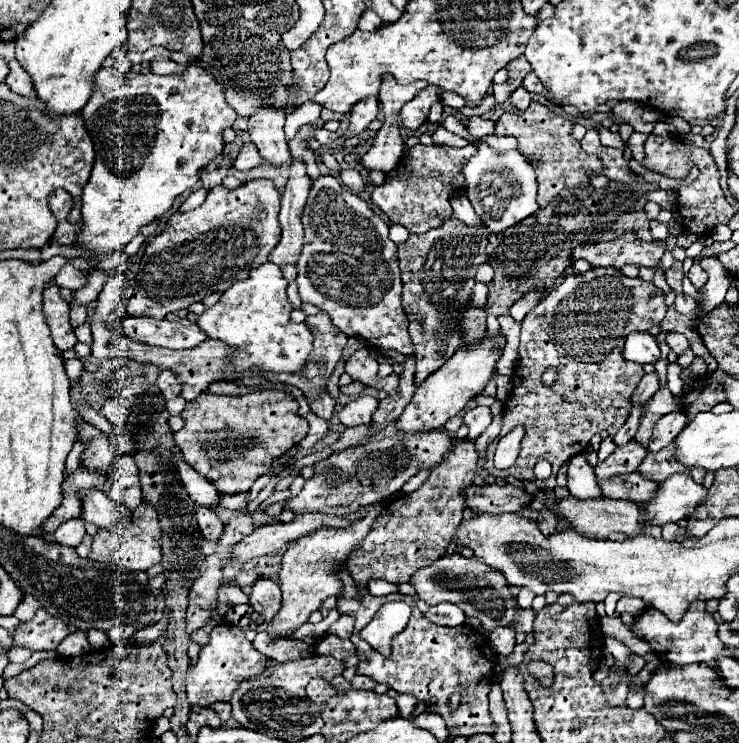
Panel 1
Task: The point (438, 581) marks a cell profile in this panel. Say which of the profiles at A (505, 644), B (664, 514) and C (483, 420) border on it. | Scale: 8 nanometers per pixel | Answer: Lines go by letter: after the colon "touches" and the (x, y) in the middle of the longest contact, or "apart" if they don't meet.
A: touches (504, 625)
B: apart
C: apart

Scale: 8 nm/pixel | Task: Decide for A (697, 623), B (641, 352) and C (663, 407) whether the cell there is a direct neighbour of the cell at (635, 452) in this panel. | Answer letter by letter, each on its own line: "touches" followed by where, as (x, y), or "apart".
A: apart
B: apart
C: touches (640, 443)

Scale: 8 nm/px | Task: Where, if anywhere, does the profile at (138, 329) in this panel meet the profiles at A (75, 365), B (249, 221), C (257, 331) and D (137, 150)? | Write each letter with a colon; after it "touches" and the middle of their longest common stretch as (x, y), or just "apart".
A: apart
B: touches (147, 317)
C: touches (202, 329)
D: apart

